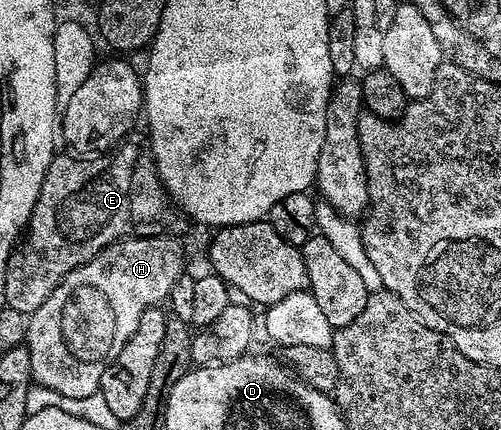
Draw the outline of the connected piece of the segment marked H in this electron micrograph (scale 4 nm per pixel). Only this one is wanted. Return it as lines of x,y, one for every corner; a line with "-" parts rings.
135,234
127,239
117,240
117,242
110,244
102,252
95,254
88,262
84,262
79,268
73,268
62,279
60,286
56,286
56,290
52,290
52,294
48,294
48,298
44,298
44,306
40,306
35,312
29,313
29,324
27,326
24,347
32,358
30,375
35,385
56,390
60,394
64,394
67,400
83,400
91,396
93,392
101,389
104,370
118,357
120,350
124,350
128,338
132,338
132,334
136,334
136,326
140,326
140,314
144,314
144,310
148,310
151,306
161,305
169,297
176,278
183,275
182,248
176,241
169,240
168,237
169,235
166,234
161,236
140,236

